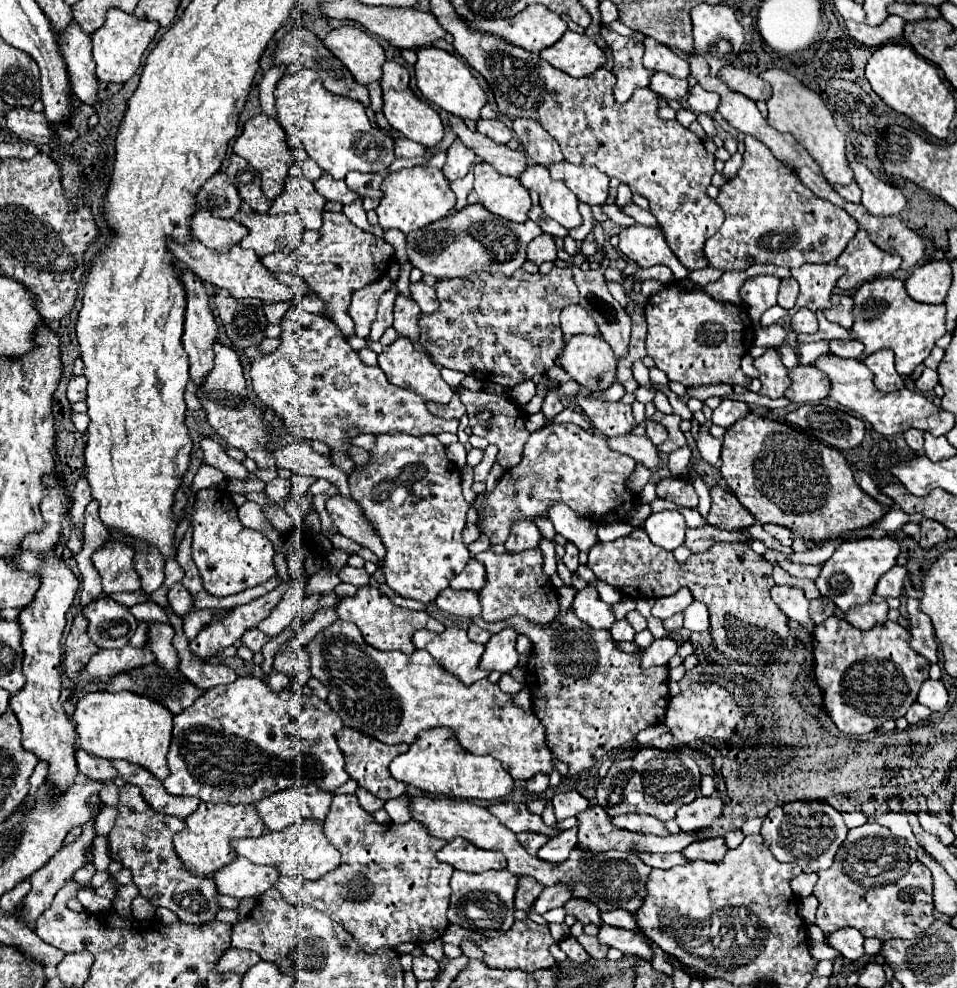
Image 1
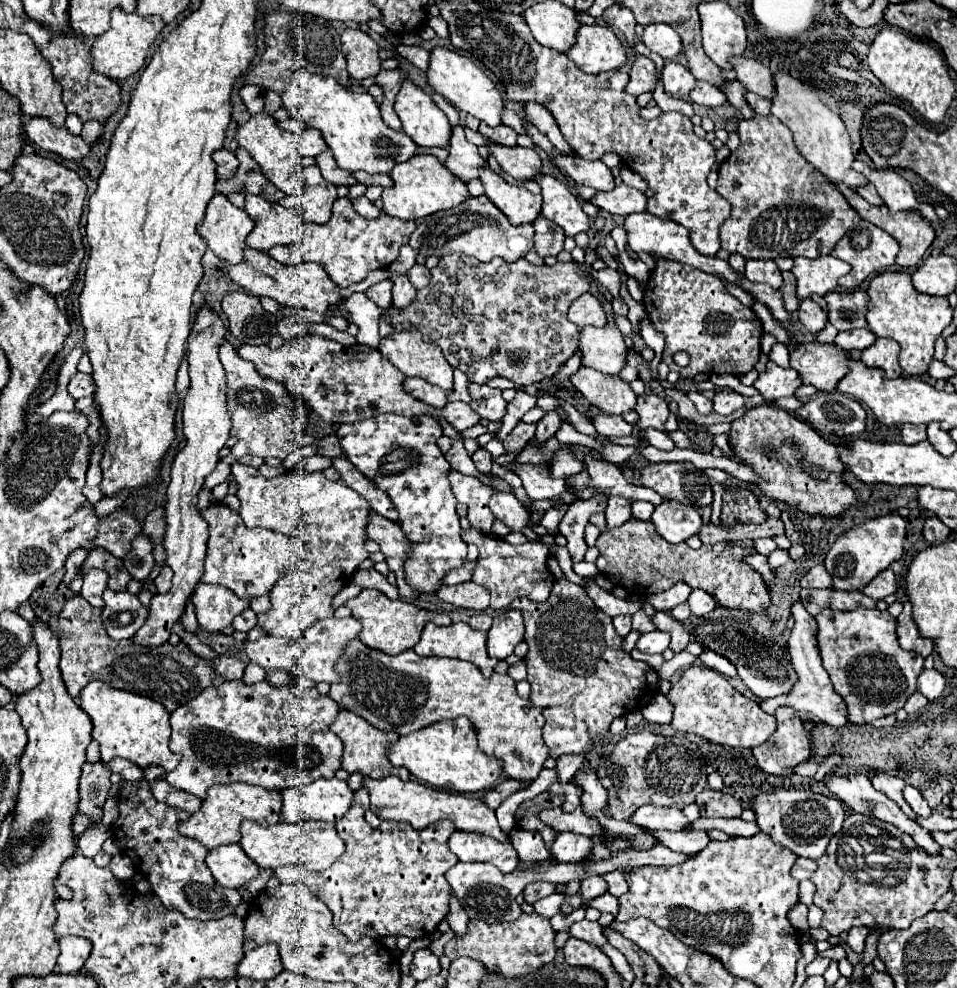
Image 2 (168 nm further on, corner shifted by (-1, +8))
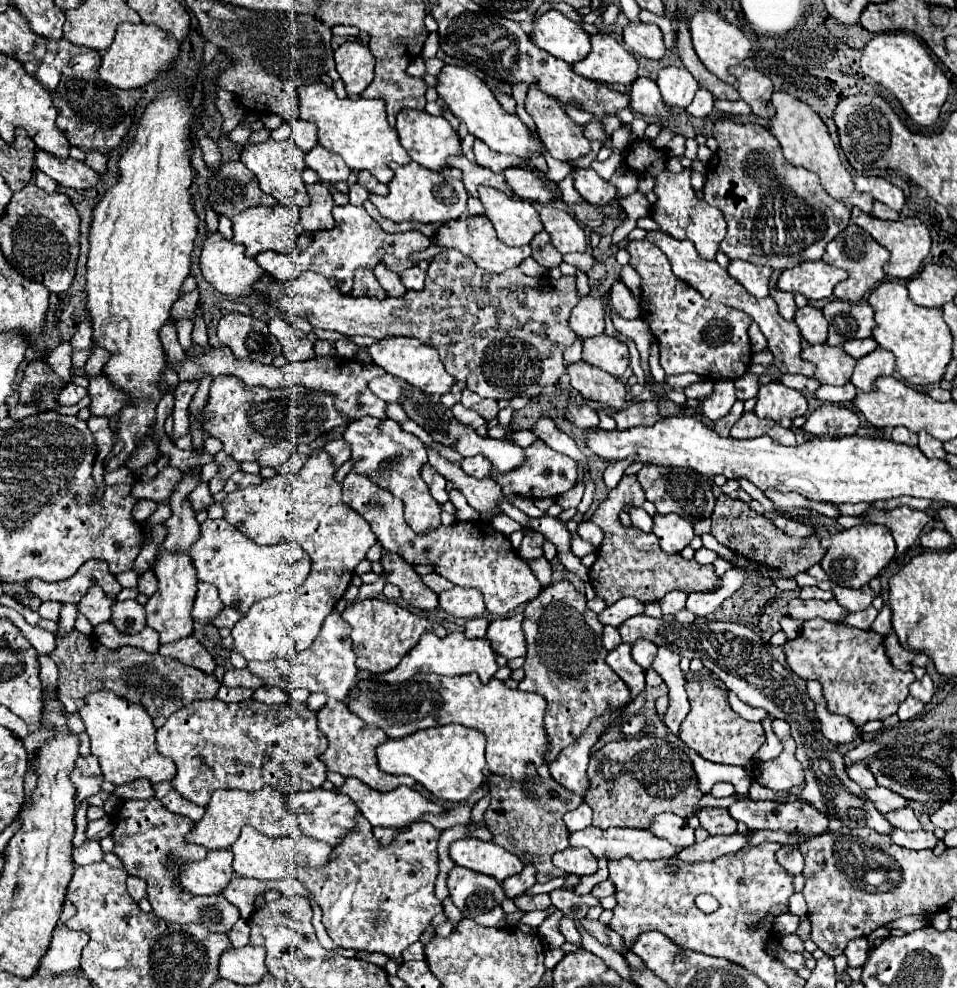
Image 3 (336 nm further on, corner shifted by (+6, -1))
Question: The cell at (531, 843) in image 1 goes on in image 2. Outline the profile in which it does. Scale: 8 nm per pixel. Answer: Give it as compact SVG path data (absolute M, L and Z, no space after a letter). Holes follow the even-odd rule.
M514 827L510 833L510 839L512 839L512 845L514 849L518 851L520 855L520 867L528 867L528 865L536 865L540 861L546 861L550 857L550 853L546 851L544 847L544 841L538 833L532 833L532 831L522 831L518 827Z

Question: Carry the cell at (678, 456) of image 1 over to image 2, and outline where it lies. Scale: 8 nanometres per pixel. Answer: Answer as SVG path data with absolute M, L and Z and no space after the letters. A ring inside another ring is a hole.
M647 428L646 430L641 429L639 436L648 439L650 445L654 445L654 447L658 447L658 449L662 449L662 451L672 451L672 449L676 447L674 441L672 441L664 431L658 431L652 428Z

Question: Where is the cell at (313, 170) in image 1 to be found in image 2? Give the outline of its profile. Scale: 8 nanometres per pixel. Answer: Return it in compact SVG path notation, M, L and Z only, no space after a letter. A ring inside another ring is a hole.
M306 125L304 133L300 135L300 151L302 151L302 155L316 157L316 155L322 153L324 149L326 149L326 141L320 137L320 131Z

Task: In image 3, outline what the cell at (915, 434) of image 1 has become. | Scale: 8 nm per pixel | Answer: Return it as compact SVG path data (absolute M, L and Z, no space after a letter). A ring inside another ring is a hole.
M895 428L893 434L891 434L891 440L893 442L899 442L899 444L909 444L909 446L917 446L917 434L907 430L907 428Z

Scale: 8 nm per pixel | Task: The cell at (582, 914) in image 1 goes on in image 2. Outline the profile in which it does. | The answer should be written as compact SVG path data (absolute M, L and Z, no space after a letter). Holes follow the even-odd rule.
M588 877L580 883L580 891L582 891L582 901L590 901L594 897L598 897L600 893L606 893L608 891L608 885L602 877Z

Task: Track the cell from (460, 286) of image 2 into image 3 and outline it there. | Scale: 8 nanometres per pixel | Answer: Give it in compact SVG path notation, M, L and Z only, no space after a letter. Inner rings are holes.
M443 250L441 254L437 254L431 262L431 274L427 274L425 278L425 288L419 290L419 292L407 292L403 298L385 298L383 302L379 300L373 300L373 298L353 298L353 296L345 296L341 294L337 288L329 286L327 278L321 276L321 274L315 274L311 270L303 272L297 280L293 282L279 282L279 280L273 280L269 274L267 276L261 276L257 280L257 284L253 286L253 292L263 296L265 302L279 310L281 314L287 314L287 312L293 312L297 316L303 316L305 320L311 322L311 326L315 328L323 328L323 330L335 330L335 332L341 332L341 334L347 334L347 336L373 336L377 340L383 340L383 338L397 338L397 336L415 336L417 340L421 340L423 344L435 348L441 356L441 362L445 366L445 370L457 380L461 382L463 386L467 386L469 390L485 396L485 398L495 398L495 400L511 400L511 398L517 398L517 396L537 396L541 394L541 390L545 386L553 386L561 374L565 374L565 362L563 362L563 350L569 348L573 344L573 340L577 338L569 326L567 326L567 320L569 320L569 314L573 310L573 306L579 302L579 294L577 294L577 286L575 286L575 278L573 276L561 276L561 278L551 278L551 276L539 276L539 278L531 278L531 276L525 276L519 268L509 268L505 270L503 274L495 274L495 272L487 272L487 270L481 270L475 266L475 262L469 262L469 258L461 256L457 250Z

